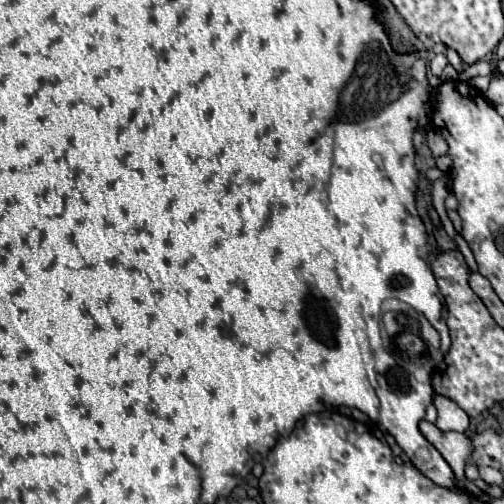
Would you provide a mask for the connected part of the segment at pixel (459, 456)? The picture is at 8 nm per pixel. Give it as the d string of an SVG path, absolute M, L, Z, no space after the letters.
M425 419L419 423L419 429L425 435L425 439L443 455L443 459L453 469L453 473L459 481L459 489L465 491L467 495L475 497L479 493L479 489L473 481L469 481L465 477L465 471L463 471L467 461L471 459L471 453L473 453L471 439L465 433L457 433L457 431L445 431L443 433L441 429L437 429L435 423L429 423Z

